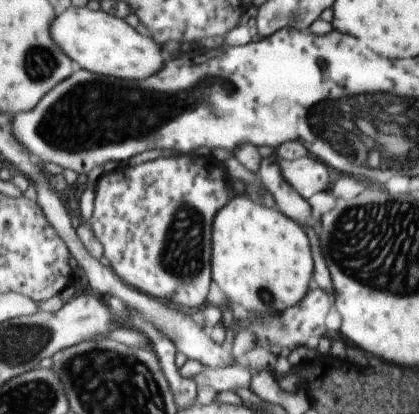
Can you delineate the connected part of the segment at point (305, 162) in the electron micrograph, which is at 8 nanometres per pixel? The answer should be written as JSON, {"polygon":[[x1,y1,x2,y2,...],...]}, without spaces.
{"polygon":[[310,154,292,162,282,160,280,170,286,184,304,200,310,199,314,192,326,190,328,186,328,168]]}

